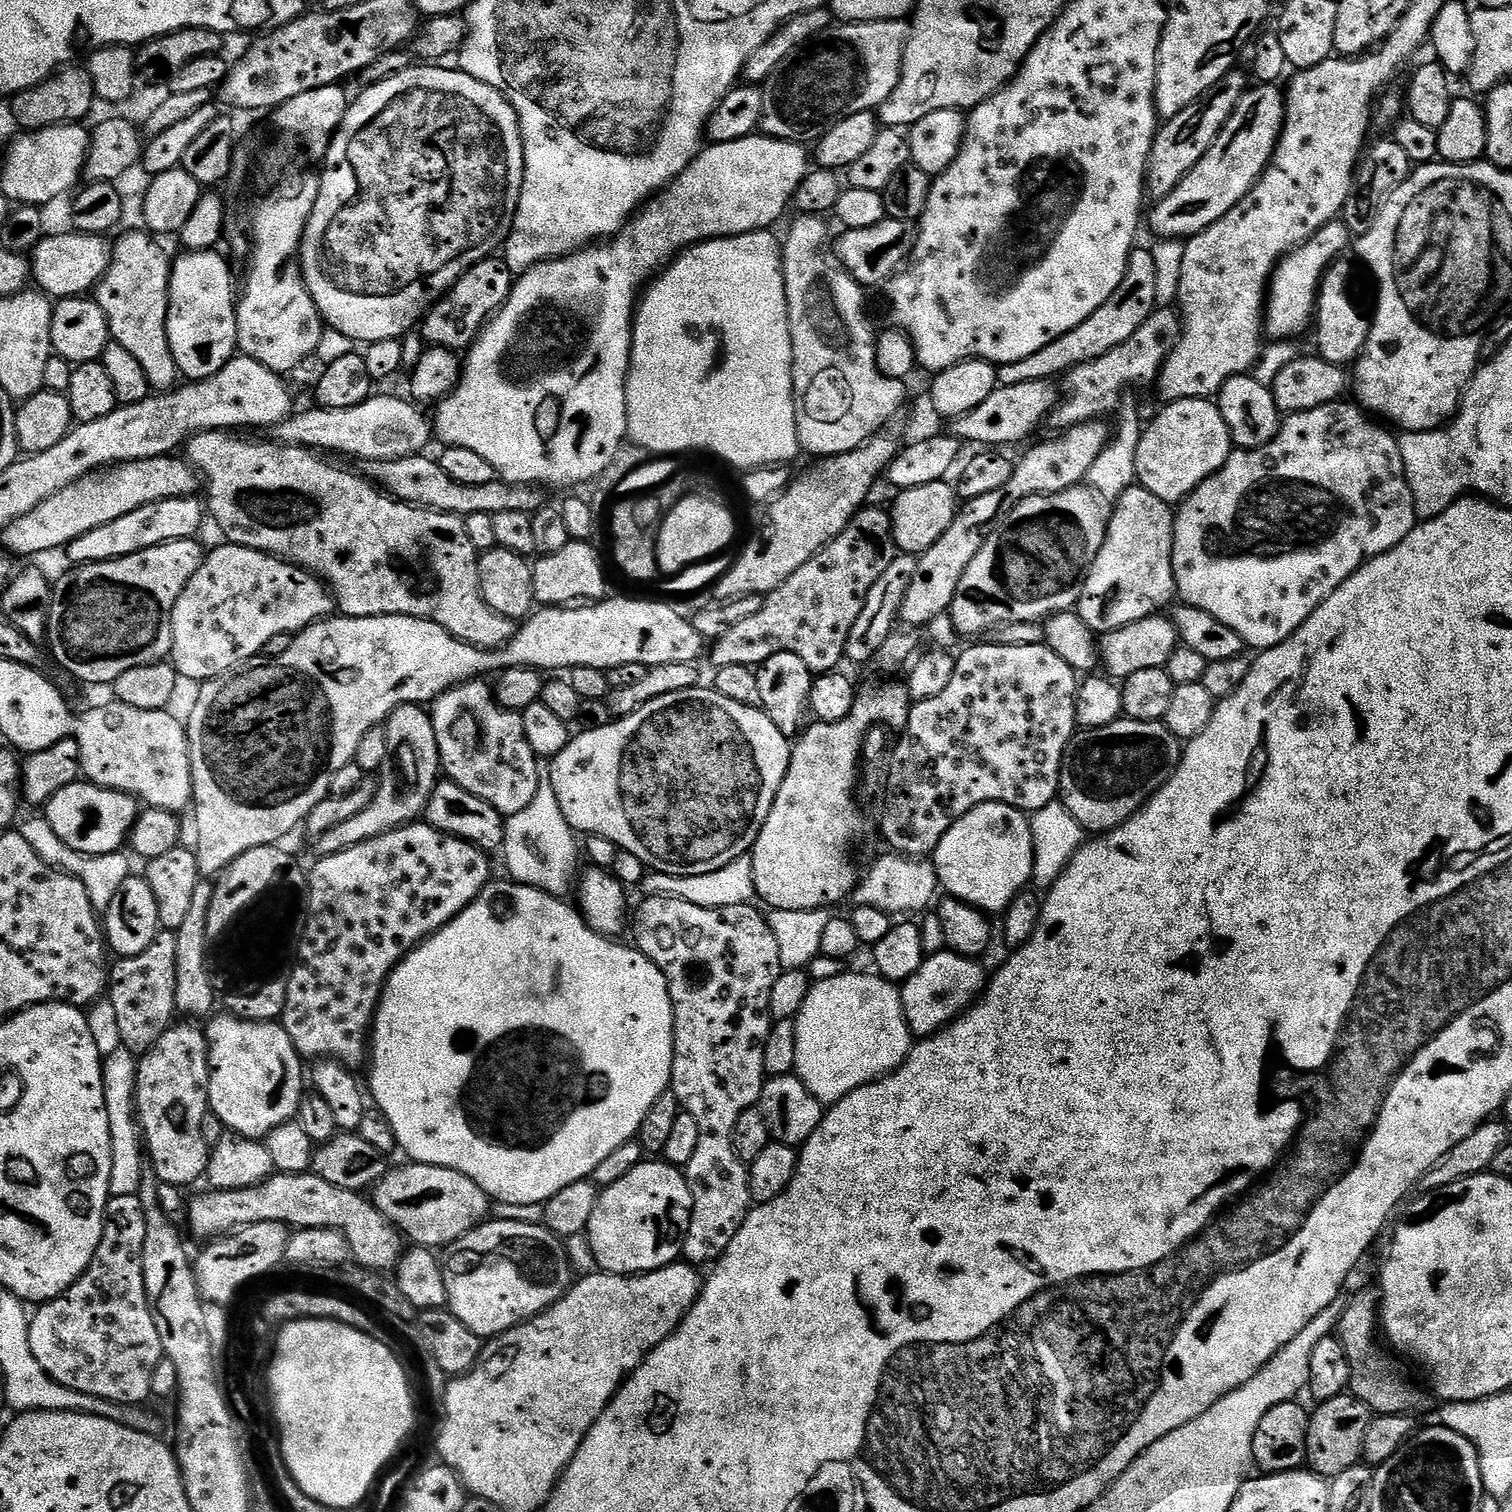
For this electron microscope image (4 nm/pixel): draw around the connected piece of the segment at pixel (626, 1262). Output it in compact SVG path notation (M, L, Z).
M648 1158L634 1166L625 1177L619 1178L618 1182L601 1191L594 1214L590 1214L586 1235L590 1238L590 1247L594 1249L599 1271L613 1272L615 1276L639 1276L681 1259L686 1230L691 1221L692 1195L687 1175L677 1165Z

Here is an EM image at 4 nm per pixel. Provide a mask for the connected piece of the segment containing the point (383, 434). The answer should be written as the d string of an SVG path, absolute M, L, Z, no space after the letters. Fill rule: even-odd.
M373 394L366 402L346 410L334 410L312 406L309 412L294 414L281 424L275 425L275 443L289 444L295 448L310 448L324 454L341 452L353 456L359 462L370 460L397 460L418 456L434 436L434 428L411 399L399 400L396 396Z

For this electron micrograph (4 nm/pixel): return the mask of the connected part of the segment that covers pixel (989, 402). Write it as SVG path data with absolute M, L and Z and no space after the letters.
M1051 380L1038 382L1018 382L1018 386L998 386L982 402L965 416L951 421L950 428L961 441L969 440L976 446L1004 446L1000 444L1018 444L1026 439L1040 423L1051 417L1058 403L1058 388Z

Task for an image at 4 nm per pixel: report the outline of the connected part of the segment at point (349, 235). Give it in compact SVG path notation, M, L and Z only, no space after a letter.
M413 66L405 72L394 74L394 78L386 78L386 82L367 85L364 93L349 103L346 118L333 135L332 145L322 161L324 172L319 173L318 198L300 243L300 272L304 275L310 298L314 298L314 306L320 311L320 319L327 327L346 334L346 338L353 342L364 340L365 345L370 345L383 340L400 340L407 332L413 331L428 315L432 305L443 300L445 294L471 268L503 249L520 208L520 191L524 181L524 139L514 106L498 90L494 90L494 86L478 82L478 78L455 67L444 67L448 66Z

